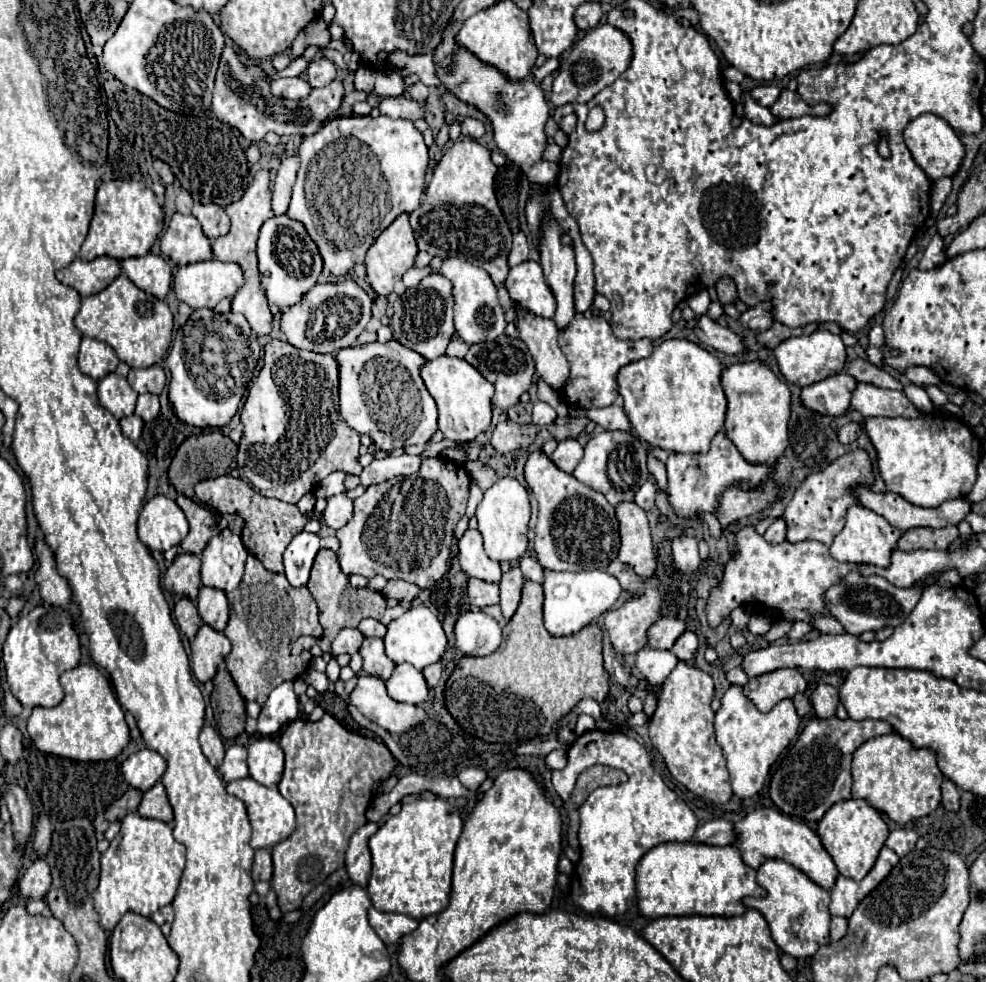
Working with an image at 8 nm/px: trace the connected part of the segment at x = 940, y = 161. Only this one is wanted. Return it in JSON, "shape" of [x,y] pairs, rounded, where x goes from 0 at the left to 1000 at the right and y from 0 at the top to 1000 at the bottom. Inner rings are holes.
{"shape":[[[934,116],[930,118],[920,130],[918,130],[918,147],[924,153],[928,165],[938,173],[938,177],[948,185],[956,179],[967,179],[979,159],[979,149],[973,141],[973,136],[965,130],[960,122],[956,122],[950,116]]]}

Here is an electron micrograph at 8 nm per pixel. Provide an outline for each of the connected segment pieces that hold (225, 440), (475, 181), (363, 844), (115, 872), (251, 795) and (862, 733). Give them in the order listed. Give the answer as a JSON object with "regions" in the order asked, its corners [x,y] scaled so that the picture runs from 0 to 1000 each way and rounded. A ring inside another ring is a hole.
{"regions":[[[[214,438],[214,440],[204,440],[198,444],[192,444],[186,448],[186,452],[180,456],[180,460],[173,468],[171,489],[180,501],[188,503],[190,507],[196,507],[198,493],[208,487],[228,485],[232,479],[238,477],[238,464],[240,464],[240,452],[232,444],[226,444],[224,438]]],[[[476,141],[459,145],[439,173],[427,210],[415,220],[425,255],[445,263],[463,261],[484,269],[498,279],[502,291],[508,291],[516,279],[514,263],[520,238],[502,200],[502,177],[504,169],[498,165],[494,149]]],[[[372,837],[368,839],[354,857],[352,870],[350,870],[350,884],[354,888],[354,894],[364,900],[364,902],[372,902],[374,890],[376,890],[376,868],[374,868],[374,853],[384,845],[384,839],[380,837]]],[[[133,827],[123,837],[123,847],[111,859],[111,864],[102,870],[102,890],[100,902],[94,908],[96,927],[102,933],[102,943],[106,947],[115,947],[127,929],[139,929],[143,933],[153,933],[157,927],[175,919],[184,890],[188,884],[188,862],[175,853],[173,841],[169,837],[157,833],[145,833],[139,827]]],[[[255,790],[244,792],[244,794],[236,794],[230,798],[230,807],[244,813],[251,821],[251,829],[257,841],[257,851],[255,851],[255,864],[277,864],[279,859],[287,857],[289,853],[295,851],[295,847],[299,845],[299,827],[297,821],[283,809],[281,802],[271,802],[263,796],[259,796]]],[[[843,729],[839,733],[820,731],[808,756],[790,774],[780,800],[780,811],[786,821],[810,835],[829,837],[835,829],[853,815],[863,813],[863,772],[865,766],[881,752],[904,747],[906,741],[898,733],[851,733]]]]}

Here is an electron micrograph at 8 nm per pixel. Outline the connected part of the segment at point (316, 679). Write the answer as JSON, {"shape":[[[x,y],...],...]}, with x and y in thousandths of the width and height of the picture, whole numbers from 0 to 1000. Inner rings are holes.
{"shape":[[[313,680],[307,690],[309,690],[309,695],[311,695],[313,699],[317,699],[322,705],[330,705],[332,701],[336,701],[336,695],[334,695],[334,690],[332,690],[330,684],[322,684],[322,682]]]}

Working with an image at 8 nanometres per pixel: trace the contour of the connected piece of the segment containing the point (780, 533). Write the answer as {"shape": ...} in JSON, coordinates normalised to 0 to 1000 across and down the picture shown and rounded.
{"shape":[[[788,527],[776,542],[776,550],[782,552],[782,554],[792,554],[796,552],[796,544],[798,544],[798,536],[796,536],[796,530],[794,527]]]}

